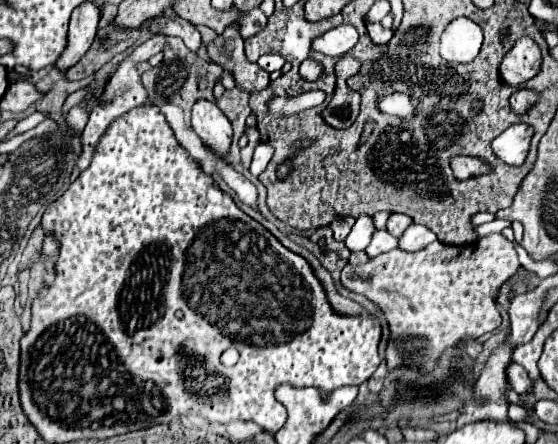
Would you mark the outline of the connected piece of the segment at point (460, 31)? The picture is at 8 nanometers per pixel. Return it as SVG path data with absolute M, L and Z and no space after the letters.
M466 16L454 18L442 38L440 38L440 56L446 62L468 64L472 62L482 46L482 28Z

